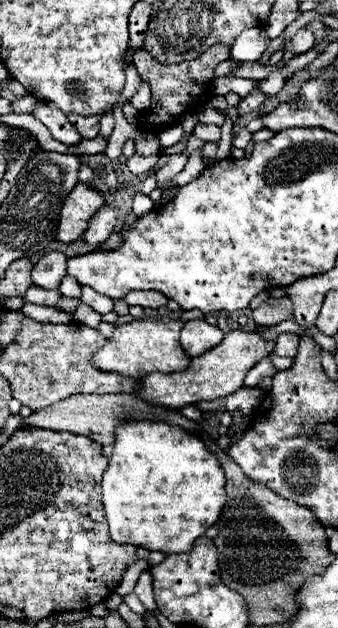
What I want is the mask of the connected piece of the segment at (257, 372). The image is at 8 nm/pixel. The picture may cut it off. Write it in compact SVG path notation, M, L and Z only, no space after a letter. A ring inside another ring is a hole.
M265 356L261 362L257 362L257 364L249 370L249 374L247 374L243 386L257 386L263 378L267 378L267 376L275 376L275 374L277 374L277 368L273 366L271 358Z

